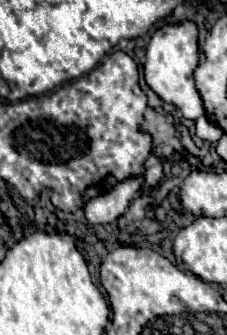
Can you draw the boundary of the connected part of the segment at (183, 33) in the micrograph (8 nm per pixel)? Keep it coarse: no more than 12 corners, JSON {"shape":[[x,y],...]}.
{"shape":[[194,23],[164,25],[146,47],[144,79],[186,119],[204,115],[192,73]]}

